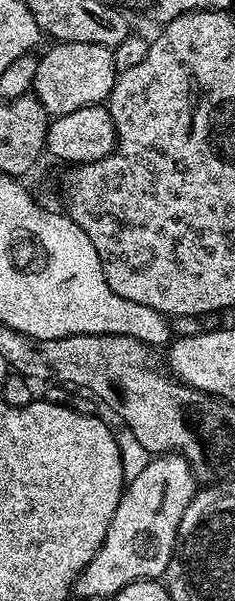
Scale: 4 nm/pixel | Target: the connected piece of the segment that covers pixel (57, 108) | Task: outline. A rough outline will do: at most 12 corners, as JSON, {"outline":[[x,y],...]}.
{"outline":[[57,42],[32,91],[50,117],[108,101],[114,49]]}

